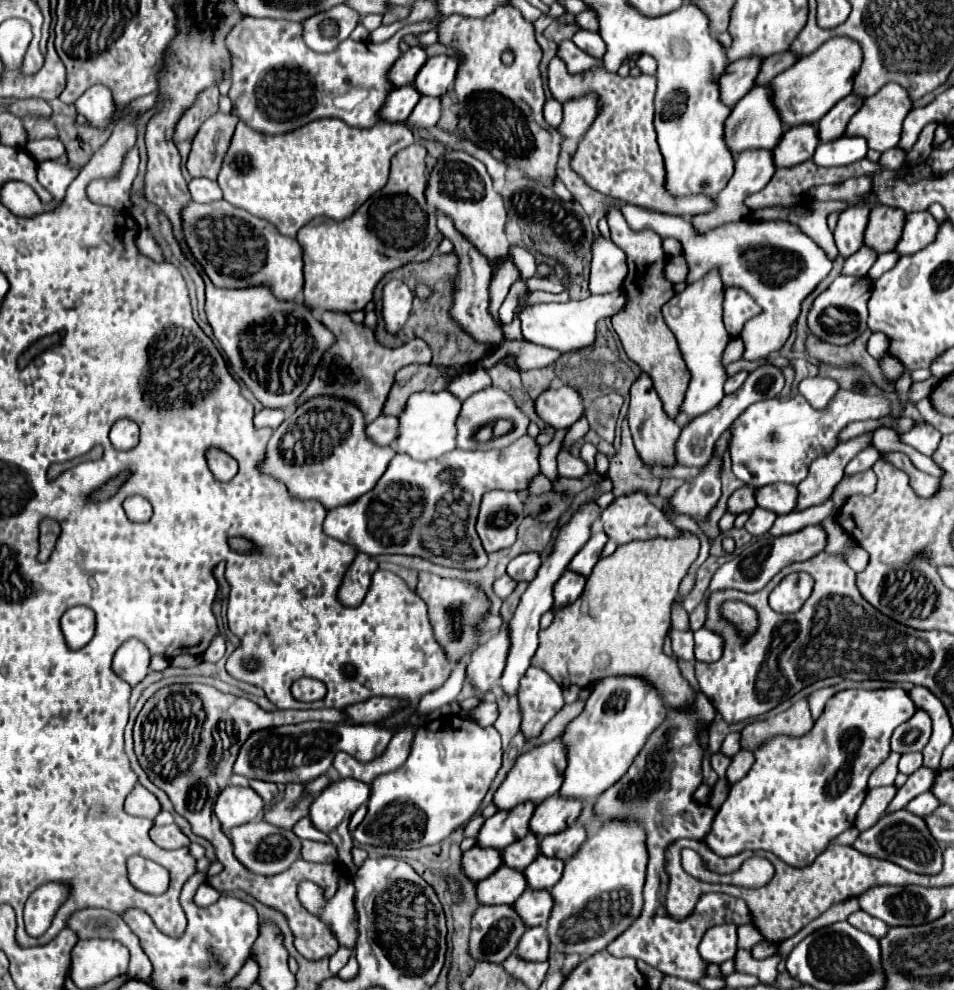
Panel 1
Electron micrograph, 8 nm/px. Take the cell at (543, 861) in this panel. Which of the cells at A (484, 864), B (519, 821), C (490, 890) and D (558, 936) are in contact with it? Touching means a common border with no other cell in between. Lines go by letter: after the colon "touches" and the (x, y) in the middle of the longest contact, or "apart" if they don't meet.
A: apart
B: apart
C: touches (525, 879)
D: touches (560, 877)

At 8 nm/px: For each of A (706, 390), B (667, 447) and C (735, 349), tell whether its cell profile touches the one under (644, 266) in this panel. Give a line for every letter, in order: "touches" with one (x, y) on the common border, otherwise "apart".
A: touches (681, 354)
B: touches (658, 396)
C: apart

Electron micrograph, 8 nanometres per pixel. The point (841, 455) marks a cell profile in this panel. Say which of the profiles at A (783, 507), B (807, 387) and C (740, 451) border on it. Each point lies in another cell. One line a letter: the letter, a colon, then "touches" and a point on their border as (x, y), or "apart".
A: touches (796, 497)
B: apart
C: touches (806, 475)

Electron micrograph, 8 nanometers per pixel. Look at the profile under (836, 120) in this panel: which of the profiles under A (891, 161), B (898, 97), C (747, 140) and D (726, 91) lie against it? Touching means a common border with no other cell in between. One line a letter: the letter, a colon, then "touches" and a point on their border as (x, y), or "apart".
A: apart
B: touches (853, 116)
C: apart
D: apart

